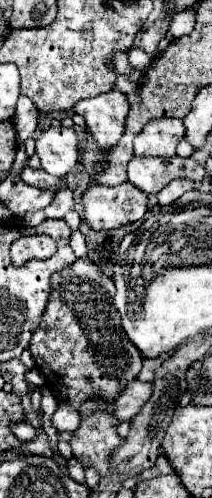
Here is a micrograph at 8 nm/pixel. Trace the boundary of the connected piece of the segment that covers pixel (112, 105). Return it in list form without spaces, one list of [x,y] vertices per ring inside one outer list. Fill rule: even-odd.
[[[111,90],[109,94],[101,94],[97,96],[97,106],[93,108],[93,104],[89,104],[93,100],[83,100],[81,104],[77,104],[75,112],[81,114],[87,124],[97,124],[95,128],[95,144],[97,148],[103,152],[103,156],[117,146],[119,138],[125,132],[125,118],[129,114],[131,104],[127,102],[125,94],[119,90]],[[113,128],[113,138],[107,136],[111,134]]]

